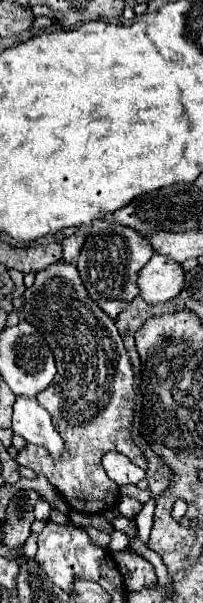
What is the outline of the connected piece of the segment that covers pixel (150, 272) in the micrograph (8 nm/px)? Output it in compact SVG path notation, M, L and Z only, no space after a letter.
M153 254L149 264L137 276L139 298L149 302L151 306L175 298L181 292L181 286L183 286L181 264L161 254Z

